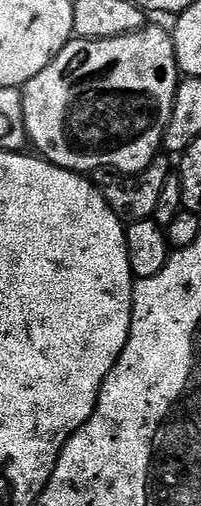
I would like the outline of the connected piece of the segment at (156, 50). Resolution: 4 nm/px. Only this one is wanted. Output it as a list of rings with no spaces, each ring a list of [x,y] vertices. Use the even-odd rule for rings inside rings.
[[[143,26],[138,29],[137,32],[129,32],[123,36],[117,36],[116,38],[108,38],[107,40],[83,40],[81,38],[71,39],[70,43],[64,46],[64,50],[60,50],[60,54],[57,56],[52,63],[45,68],[40,74],[36,74],[36,78],[32,78],[29,82],[24,85],[21,89],[22,101],[24,102],[24,122],[26,123],[26,134],[31,145],[35,144],[37,151],[40,153],[42,159],[50,161],[50,163],[60,166],[61,168],[67,168],[69,172],[76,172],[79,174],[94,174],[97,168],[106,168],[102,170],[109,170],[114,174],[125,174],[127,172],[143,172],[150,163],[153,162],[154,157],[159,155],[160,149],[162,148],[162,136],[166,133],[166,127],[168,122],[172,118],[172,106],[174,105],[174,95],[178,89],[178,82],[180,79],[180,73],[178,71],[178,63],[174,57],[174,37],[169,31],[166,32],[162,28],[150,28],[151,26]]]

